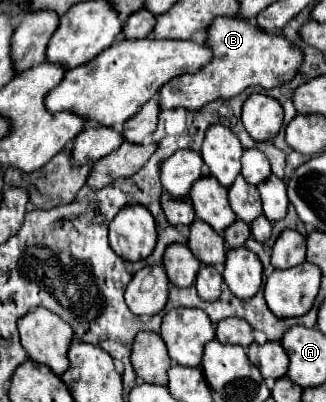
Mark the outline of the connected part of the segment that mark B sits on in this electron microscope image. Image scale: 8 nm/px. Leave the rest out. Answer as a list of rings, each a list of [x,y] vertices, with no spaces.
[[[218,16],[208,28],[208,46],[214,52],[214,58],[196,74],[184,74],[172,78],[164,88],[160,88],[160,108],[186,108],[198,110],[212,100],[226,100],[238,96],[248,86],[274,88],[296,76],[304,62],[304,52],[284,38],[282,34],[264,32],[252,20],[238,16]]]

